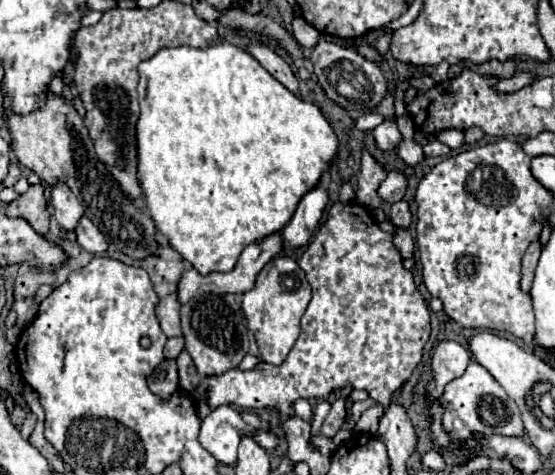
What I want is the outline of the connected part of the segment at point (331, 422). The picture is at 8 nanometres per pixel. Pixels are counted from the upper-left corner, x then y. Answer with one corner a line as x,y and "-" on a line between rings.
346,386
346,388
340,392
340,396
336,398
336,402
332,404
332,410
330,410
328,416
324,418
324,424
322,424
322,430
320,430
322,436
332,438
332,436
336,434
336,430
342,426
344,416
346,416
346,400
348,400
348,396
350,396
352,390
354,390
352,386

